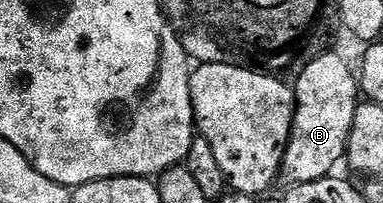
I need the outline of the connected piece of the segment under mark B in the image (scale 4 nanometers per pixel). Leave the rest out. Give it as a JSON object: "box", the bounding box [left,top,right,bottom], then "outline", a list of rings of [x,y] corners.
{"box":[281,52,361,186],"outline":[[[329,52],[317,55],[300,72],[299,79],[293,82],[293,89],[295,115],[285,148],[281,178],[291,186],[300,186],[328,177],[334,166],[344,159],[353,116],[361,105],[361,87],[352,63],[336,52]]]}

